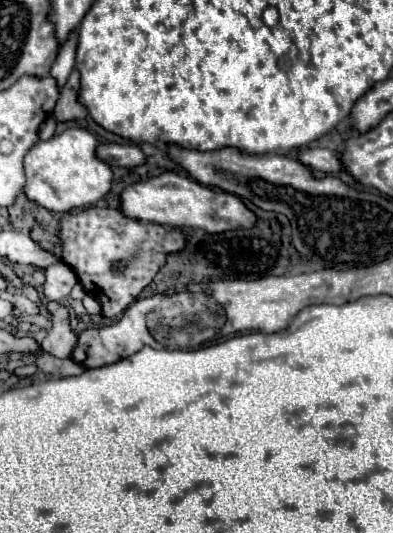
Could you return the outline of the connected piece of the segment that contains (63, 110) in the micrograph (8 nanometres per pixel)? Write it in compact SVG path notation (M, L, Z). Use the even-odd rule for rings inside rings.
M74 69L68 77L68 83L60 89L60 97L54 107L56 121L74 121L74 119L86 117L88 111L78 101L78 93L80 93L80 73L78 73L78 69Z

